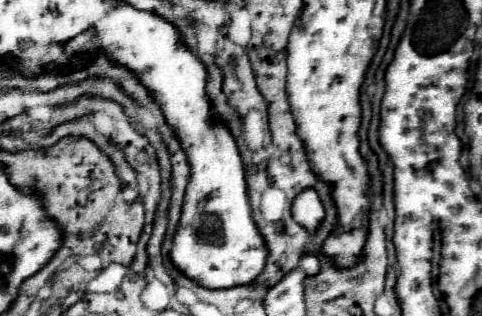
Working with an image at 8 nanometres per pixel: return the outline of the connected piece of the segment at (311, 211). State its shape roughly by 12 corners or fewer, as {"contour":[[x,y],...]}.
{"contour":[[299,194],[293,218],[311,232],[325,212],[317,194]]}

